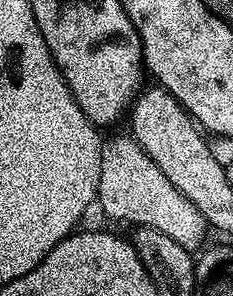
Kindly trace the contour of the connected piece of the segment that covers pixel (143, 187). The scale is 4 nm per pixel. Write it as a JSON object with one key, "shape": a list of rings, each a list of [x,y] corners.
{"shape":[[[129,134],[114,135],[102,144],[96,203],[102,206],[108,218],[156,229],[164,233],[164,237],[172,237],[176,245],[184,245],[184,249],[191,253],[207,242],[208,224],[204,213],[200,213],[200,209],[196,209],[196,205],[192,205],[192,201],[188,201],[188,197],[184,197],[164,173],[160,173],[160,165],[156,165],[156,161],[152,161],[152,157],[148,157],[146,150]]]}

